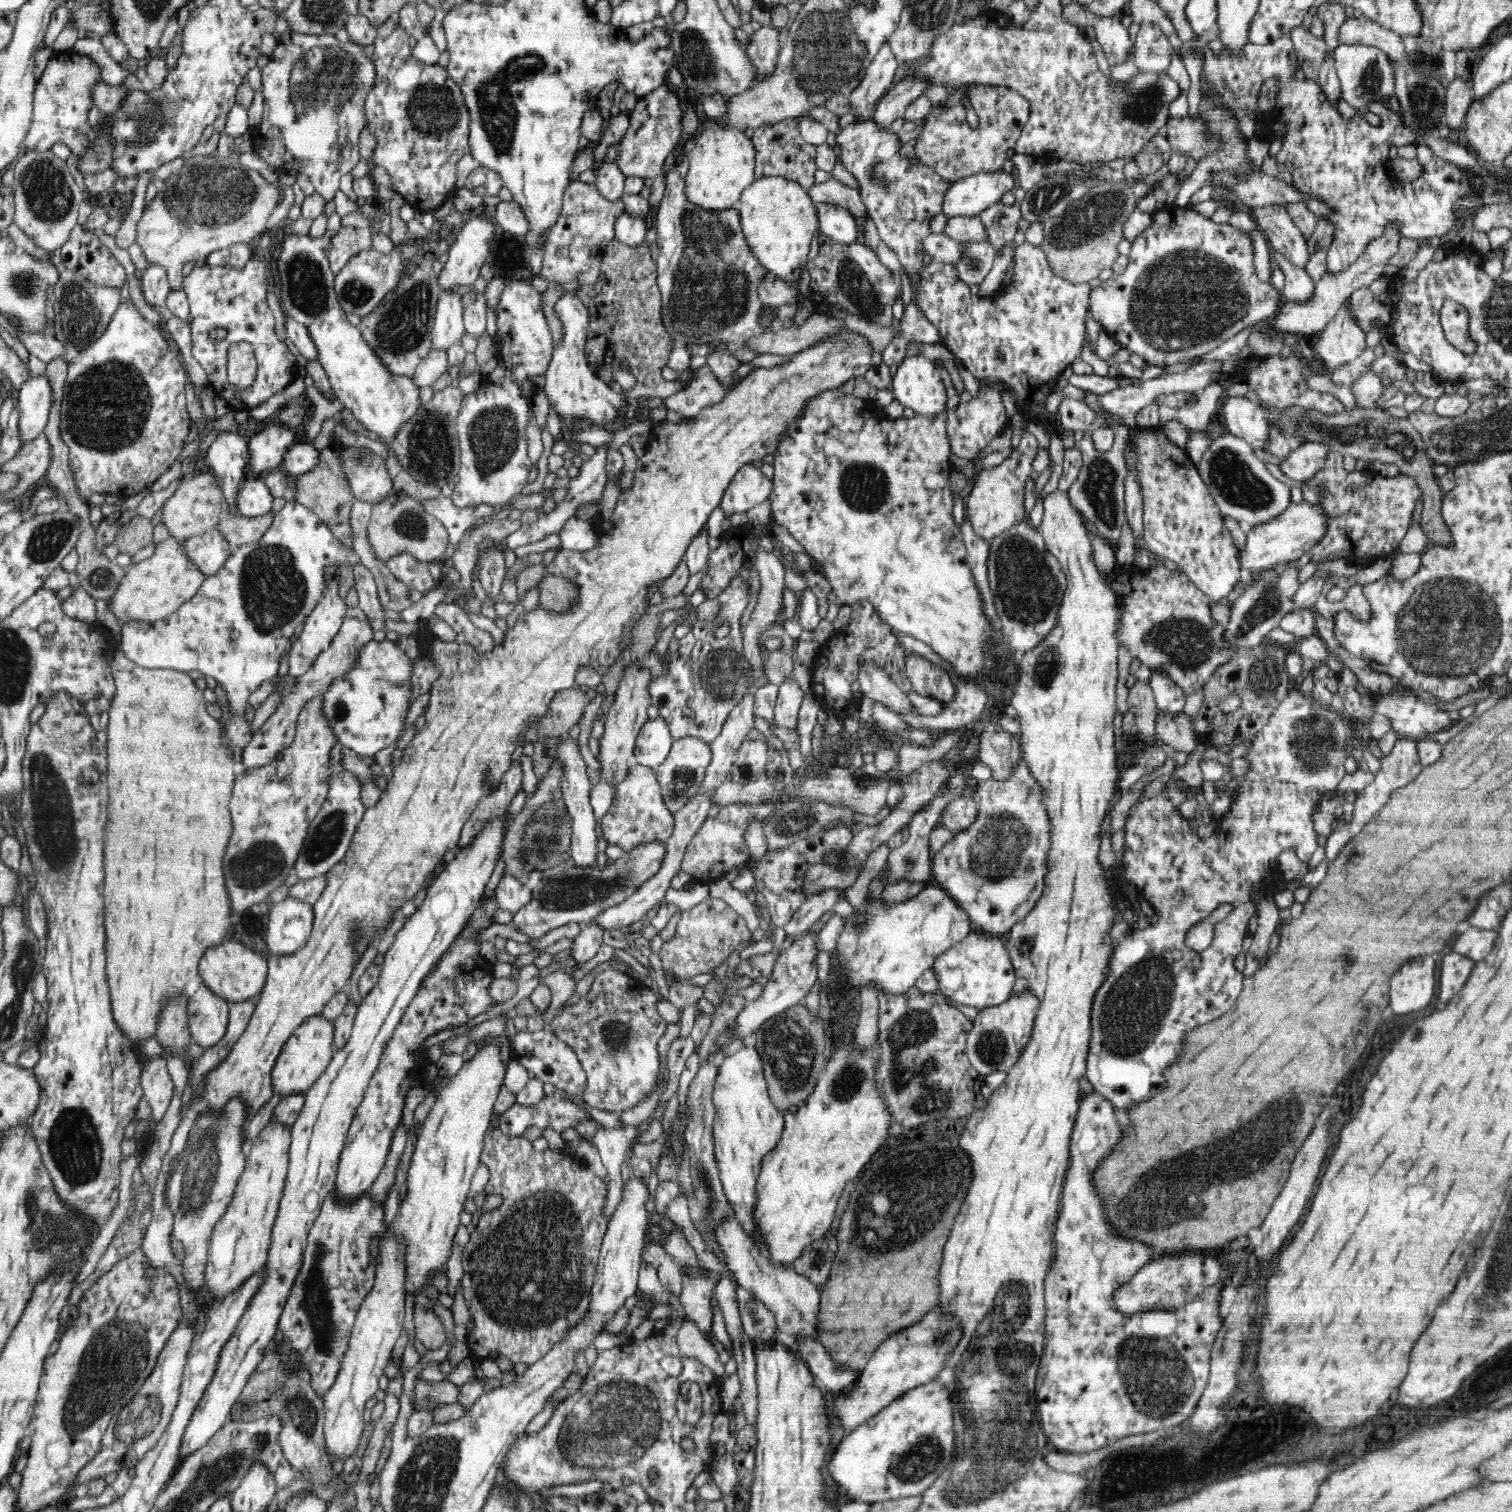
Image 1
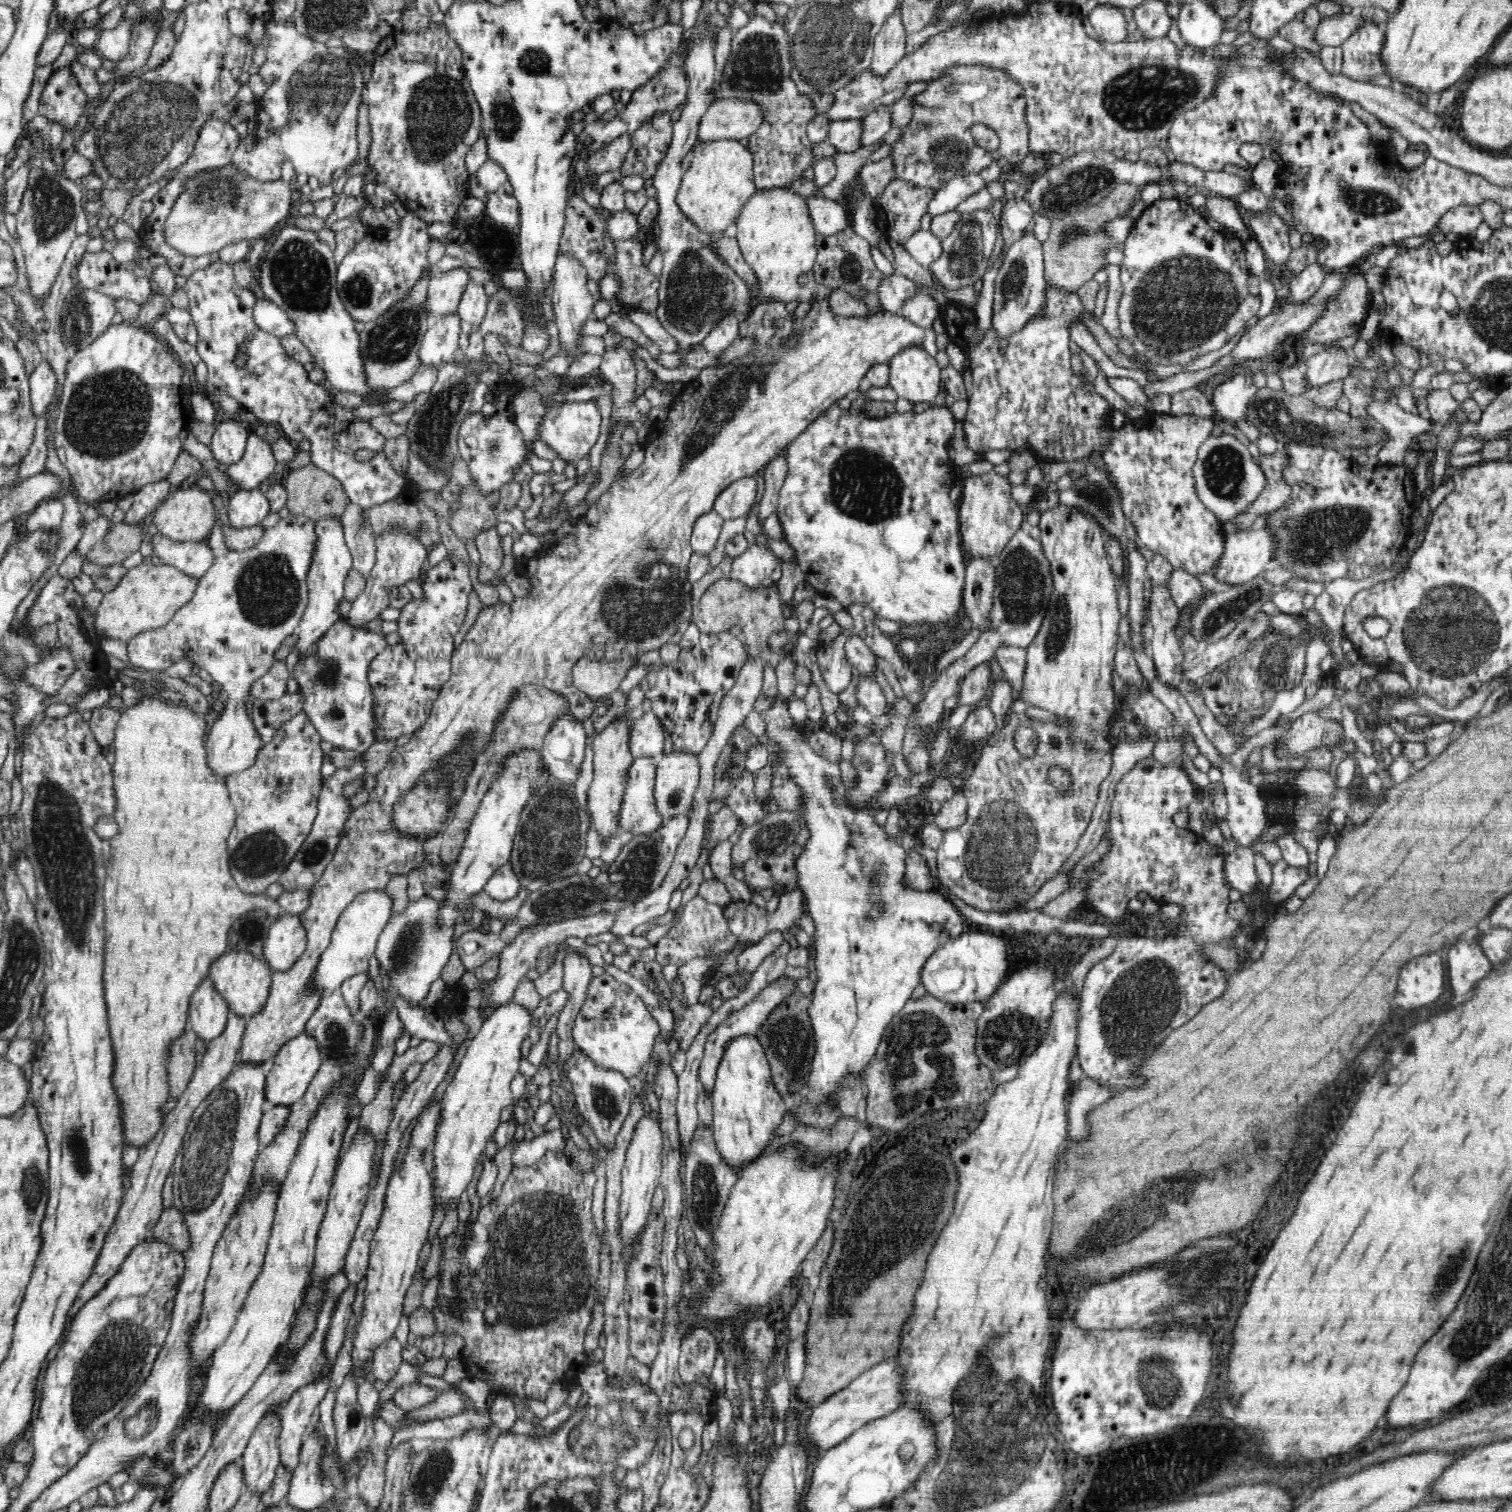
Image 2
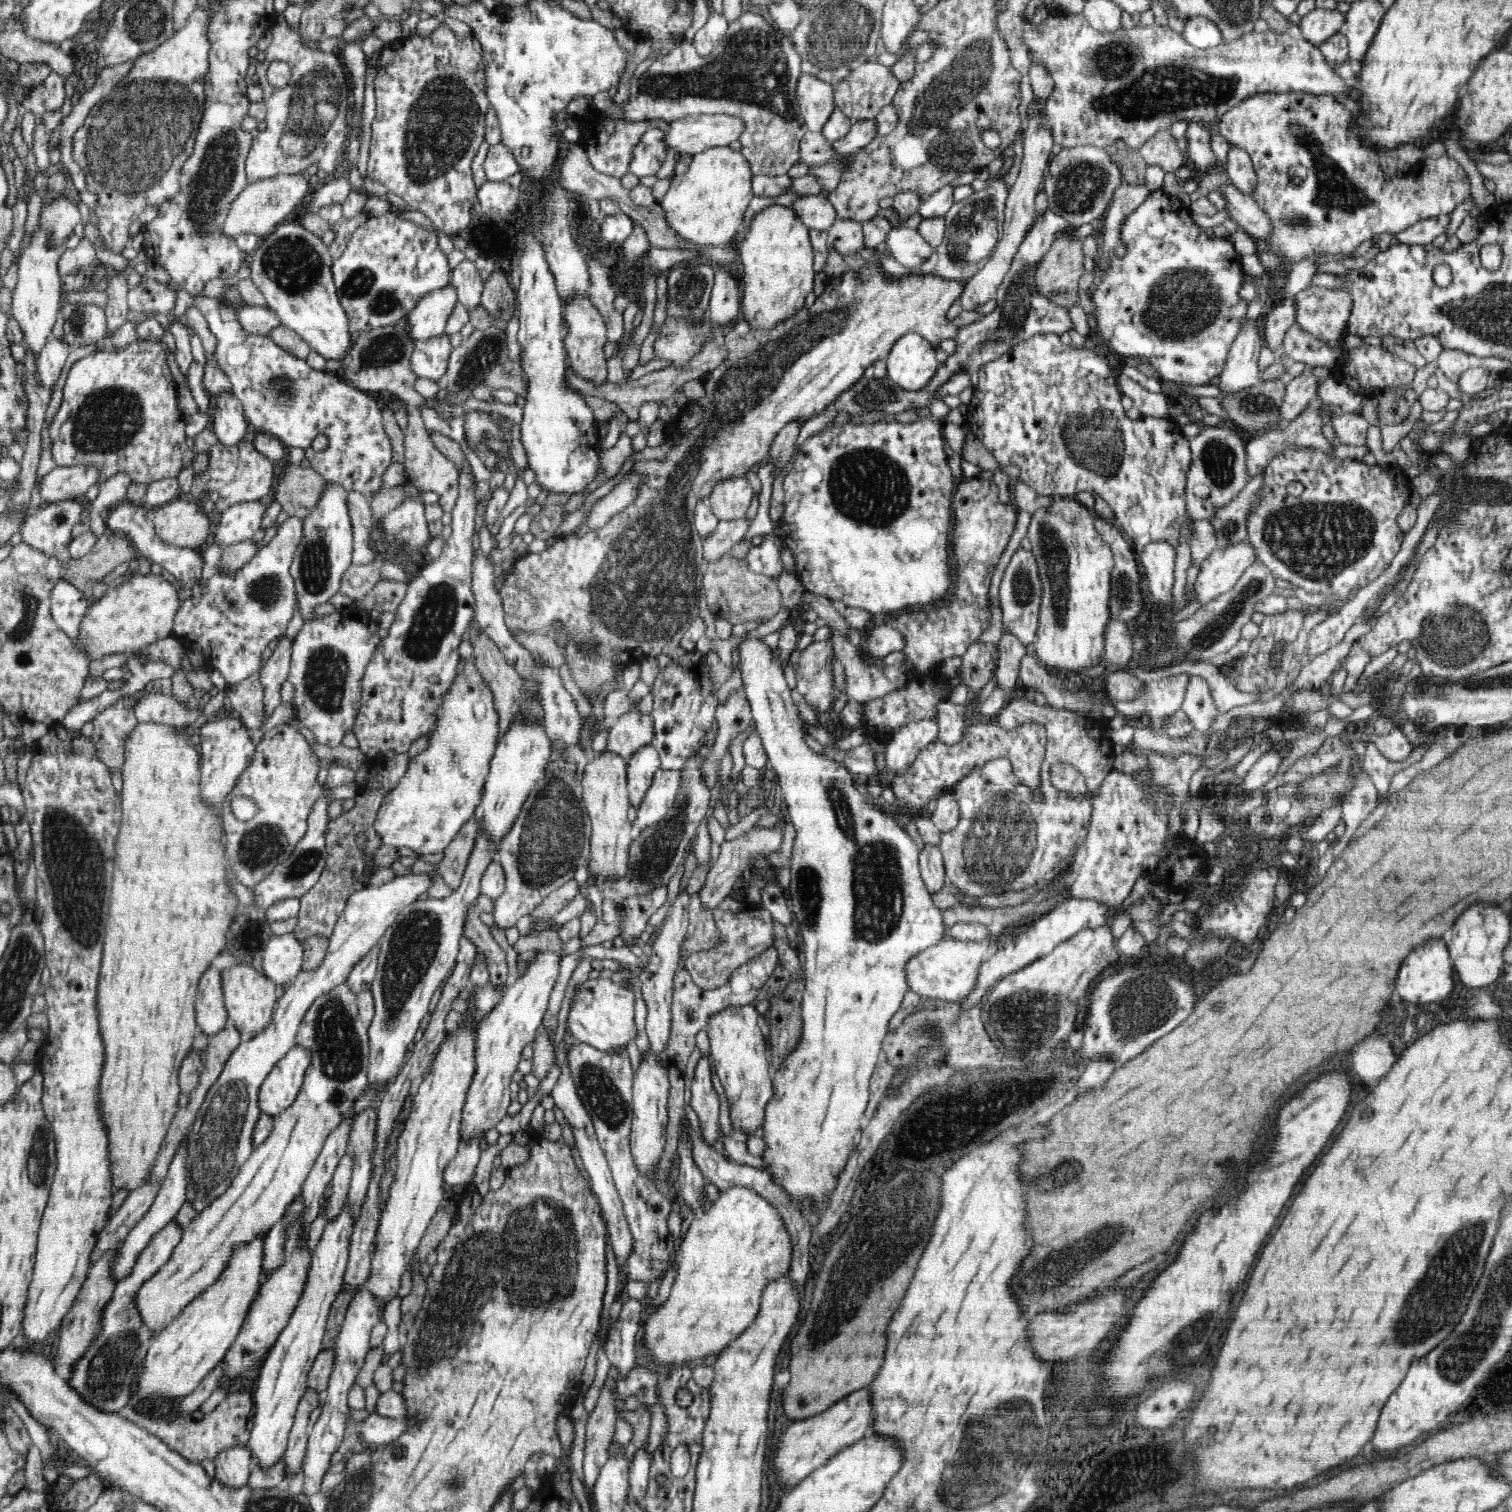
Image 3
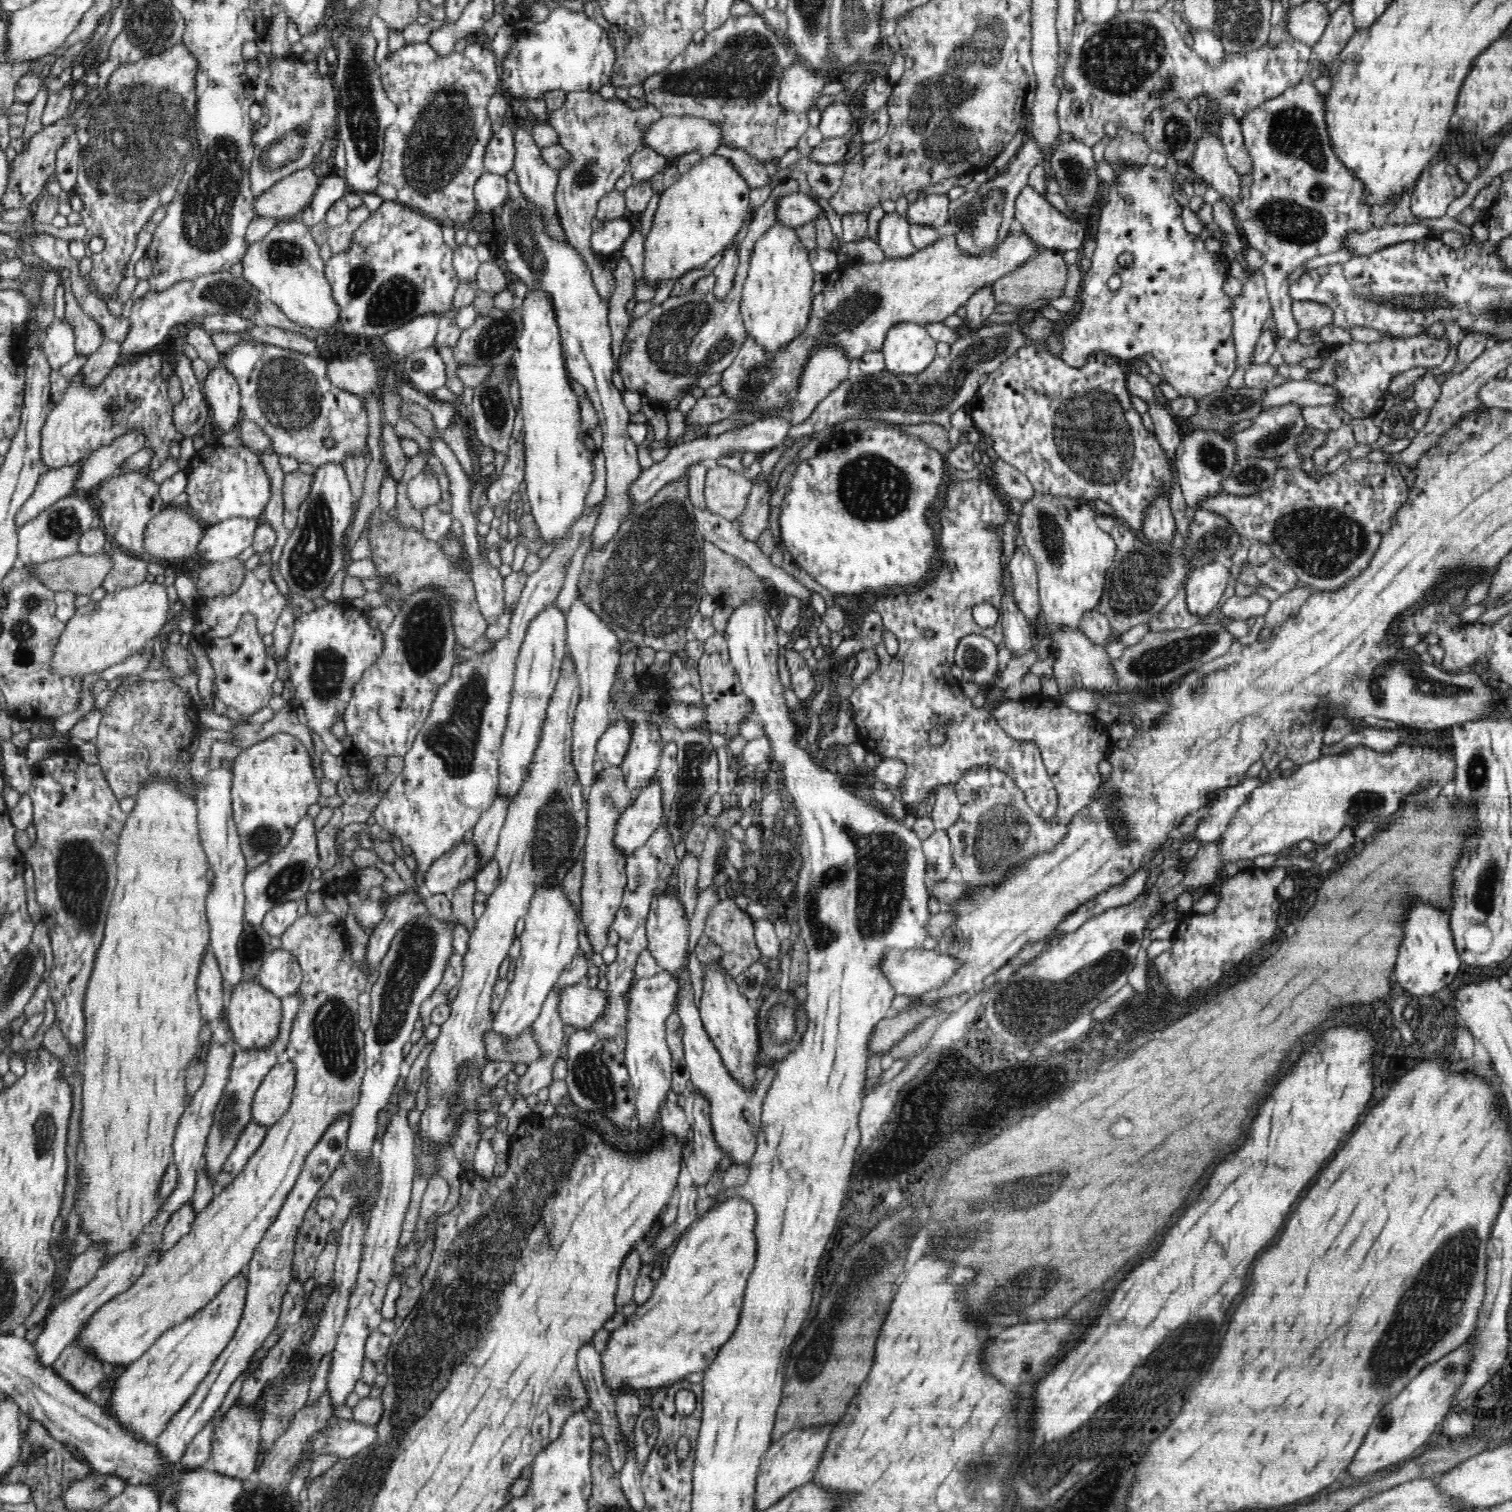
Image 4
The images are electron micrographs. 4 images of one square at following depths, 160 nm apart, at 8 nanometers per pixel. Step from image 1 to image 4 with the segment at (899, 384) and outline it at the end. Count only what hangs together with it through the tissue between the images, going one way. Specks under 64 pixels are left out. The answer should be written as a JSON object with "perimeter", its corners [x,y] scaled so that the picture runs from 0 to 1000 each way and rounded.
{"perimeter":[[[595,213],[590,216],[585,224],[583,233],[585,243],[593,247],[608,247],[614,243],[616,239],[620,239],[619,227],[612,216],[605,213]]]}

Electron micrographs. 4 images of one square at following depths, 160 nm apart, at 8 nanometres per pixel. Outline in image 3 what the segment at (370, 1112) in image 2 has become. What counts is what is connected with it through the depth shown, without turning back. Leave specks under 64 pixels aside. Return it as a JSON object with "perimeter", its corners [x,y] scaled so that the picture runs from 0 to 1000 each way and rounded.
{"perimeter":[[[231,762],[226,765],[224,768],[221,776],[220,776],[220,790],[218,792],[216,809],[225,803],[226,798],[229,795],[234,765]]]}

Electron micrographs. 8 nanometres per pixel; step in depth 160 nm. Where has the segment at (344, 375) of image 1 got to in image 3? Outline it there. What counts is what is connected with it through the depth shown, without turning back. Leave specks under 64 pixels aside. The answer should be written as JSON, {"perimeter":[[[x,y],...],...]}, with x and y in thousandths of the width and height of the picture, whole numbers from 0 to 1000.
{"perimeter":[[[186,147],[183,150],[180,155],[177,155],[172,159],[172,161],[169,165],[165,169],[164,176],[167,179],[165,184],[168,186],[168,188],[171,190],[171,192],[175,195],[176,198],[177,202],[179,203],[183,208],[184,208],[186,214],[189,217],[196,220],[205,229],[206,231],[209,231],[212,235],[214,235],[216,238],[226,238],[229,234],[232,231],[233,224],[231,223],[232,219],[231,218],[231,213],[229,206],[227,204],[226,200],[224,199],[224,196],[222,190],[222,187],[220,183],[220,176],[220,170],[217,165],[217,163],[213,159],[213,157],[210,157],[206,153],[201,151],[200,149],[195,147]]]}

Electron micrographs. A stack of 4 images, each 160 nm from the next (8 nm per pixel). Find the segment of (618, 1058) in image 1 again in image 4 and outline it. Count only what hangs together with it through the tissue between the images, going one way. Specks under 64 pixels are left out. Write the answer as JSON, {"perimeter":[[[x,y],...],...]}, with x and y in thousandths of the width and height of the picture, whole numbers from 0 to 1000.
{"perimeter":[[[384,649],[370,655],[370,671],[373,678],[386,681],[399,672],[402,664],[403,659],[399,651],[390,653]]]}

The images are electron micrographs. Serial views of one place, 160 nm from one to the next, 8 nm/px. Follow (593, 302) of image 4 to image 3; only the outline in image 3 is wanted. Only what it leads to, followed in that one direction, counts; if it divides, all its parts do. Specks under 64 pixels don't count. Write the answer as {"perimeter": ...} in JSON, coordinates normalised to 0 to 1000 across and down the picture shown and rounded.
{"perimeter":[[[378,196],[377,198],[372,200],[374,208],[372,212],[375,214],[376,220],[373,223],[373,229],[375,235],[375,241],[378,245],[394,255],[401,252],[401,239],[399,236],[399,228],[401,226],[401,216],[396,205],[390,199],[389,196]]]}

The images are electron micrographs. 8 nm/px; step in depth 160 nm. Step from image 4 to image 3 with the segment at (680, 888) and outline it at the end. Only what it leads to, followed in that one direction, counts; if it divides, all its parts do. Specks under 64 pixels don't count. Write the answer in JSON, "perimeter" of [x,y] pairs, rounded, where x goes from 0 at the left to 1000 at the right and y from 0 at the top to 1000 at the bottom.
{"perimeter":[[[452,589],[450,590],[447,593],[444,601],[442,601],[440,607],[438,608],[437,618],[433,624],[430,626],[431,631],[429,640],[423,642],[421,644],[425,651],[425,657],[429,666],[429,672],[427,675],[427,683],[431,690],[431,694],[438,700],[436,702],[437,705],[441,704],[440,692],[442,692],[442,685],[444,680],[444,665],[445,663],[445,647],[446,644],[449,641],[450,627],[451,623],[454,620],[454,616],[455,612],[455,603],[454,599],[456,597],[456,592]]]}

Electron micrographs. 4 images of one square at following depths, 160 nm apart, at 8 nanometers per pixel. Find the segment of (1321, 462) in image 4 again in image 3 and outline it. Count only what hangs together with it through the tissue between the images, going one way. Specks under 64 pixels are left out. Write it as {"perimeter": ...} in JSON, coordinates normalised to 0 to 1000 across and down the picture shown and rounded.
{"perimeter":[[[890,272],[887,275],[884,275],[879,273],[876,274],[876,276],[881,280],[884,291],[888,294],[903,294],[903,286],[906,280],[901,274]]]}

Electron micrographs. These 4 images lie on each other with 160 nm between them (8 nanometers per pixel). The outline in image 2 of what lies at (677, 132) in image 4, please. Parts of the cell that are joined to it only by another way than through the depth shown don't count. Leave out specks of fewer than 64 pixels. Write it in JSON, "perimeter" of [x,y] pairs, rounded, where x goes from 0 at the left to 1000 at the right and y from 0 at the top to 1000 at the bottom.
{"perimeter":[[[474,65],[462,85],[461,94],[489,93],[499,89],[505,81],[505,73],[497,65]]]}

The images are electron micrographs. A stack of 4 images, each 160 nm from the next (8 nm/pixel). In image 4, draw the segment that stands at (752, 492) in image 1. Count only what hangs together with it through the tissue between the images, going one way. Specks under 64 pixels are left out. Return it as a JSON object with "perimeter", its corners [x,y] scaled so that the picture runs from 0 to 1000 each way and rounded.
{"perimeter":[[[474,308],[466,315],[466,333],[472,341],[485,345],[493,335],[499,319],[496,314]]]}

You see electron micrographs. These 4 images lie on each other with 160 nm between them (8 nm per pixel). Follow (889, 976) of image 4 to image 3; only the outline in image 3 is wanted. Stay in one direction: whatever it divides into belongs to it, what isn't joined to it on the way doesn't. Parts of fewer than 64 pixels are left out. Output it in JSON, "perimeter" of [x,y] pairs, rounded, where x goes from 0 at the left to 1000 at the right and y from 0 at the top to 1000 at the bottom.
{"perimeter":[[[623,621],[622,624],[608,630],[603,636],[601,636],[599,643],[601,649],[601,655],[606,656],[611,661],[618,661],[626,663],[635,663],[644,655],[648,640],[653,634],[658,630],[658,627],[653,621],[648,623]]]}

